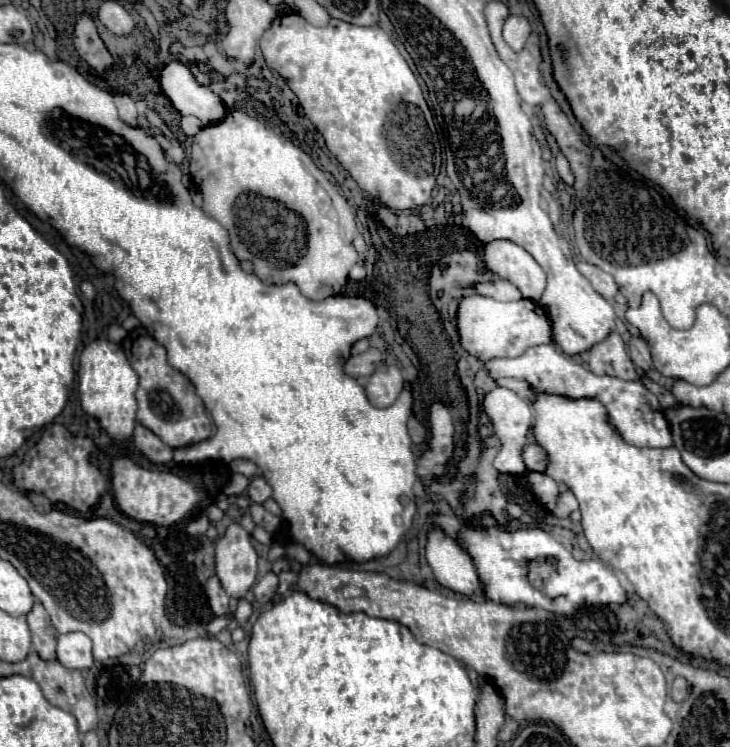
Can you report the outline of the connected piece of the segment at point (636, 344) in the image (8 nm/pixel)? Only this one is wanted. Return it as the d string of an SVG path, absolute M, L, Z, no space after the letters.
M632 337L630 339L630 359L644 373L648 373L652 369L652 363L650 363L652 357L650 357L650 351L648 351L644 339L640 339L640 337Z

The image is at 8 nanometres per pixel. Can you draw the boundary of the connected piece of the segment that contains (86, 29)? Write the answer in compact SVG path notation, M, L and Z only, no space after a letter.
M82 15L76 23L76 29L74 29L74 45L76 45L76 51L80 53L80 57L96 71L104 69L104 67L110 67L114 61L112 61L112 55L108 53L108 49L104 47L102 39L98 37L96 33L96 25L90 17Z

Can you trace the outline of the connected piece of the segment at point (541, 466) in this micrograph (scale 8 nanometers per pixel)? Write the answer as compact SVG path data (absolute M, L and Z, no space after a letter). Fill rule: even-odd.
M530 443L526 449L524 449L524 453L522 453L522 459L524 459L524 465L526 465L526 469L528 471L544 471L546 469L546 455L544 455L544 451L536 445L536 443Z

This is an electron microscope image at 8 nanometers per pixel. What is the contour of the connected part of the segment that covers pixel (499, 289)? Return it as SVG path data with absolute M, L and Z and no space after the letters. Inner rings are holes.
M498 279L498 281L490 281L490 283L476 283L474 289L476 289L476 293L480 293L484 297L492 297L496 301L520 299L520 291L506 279Z

